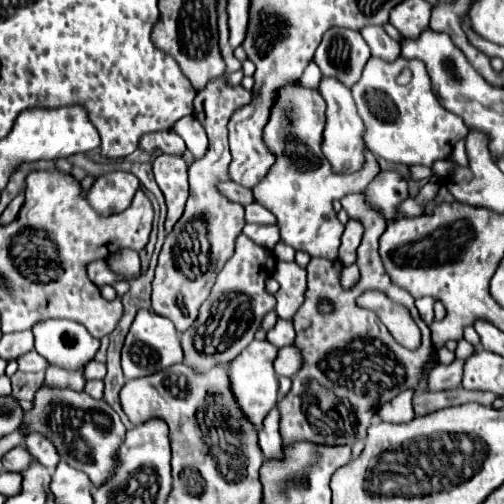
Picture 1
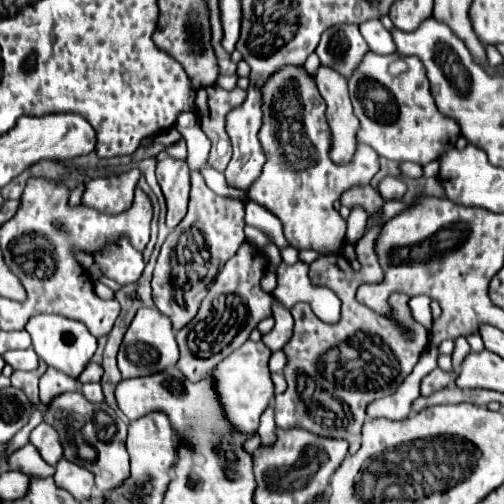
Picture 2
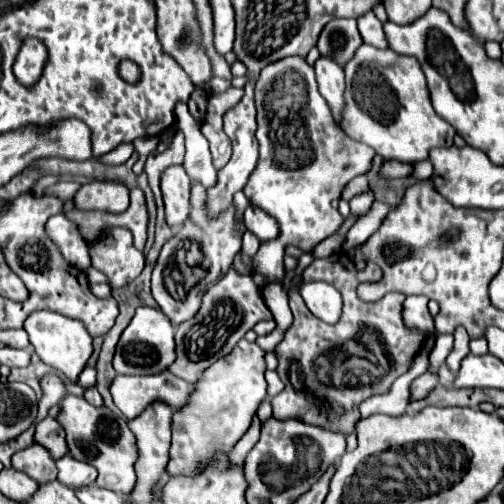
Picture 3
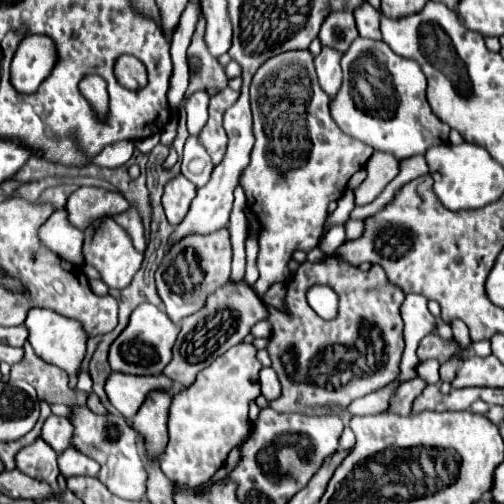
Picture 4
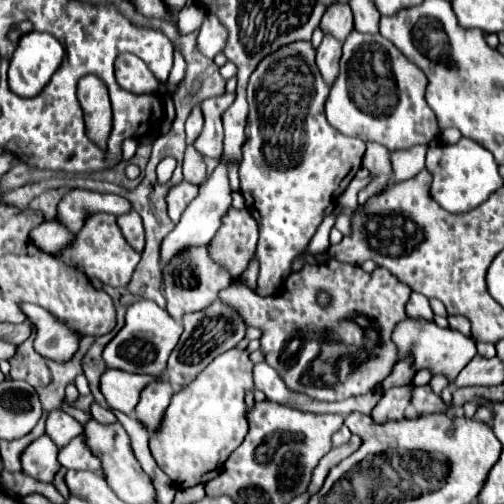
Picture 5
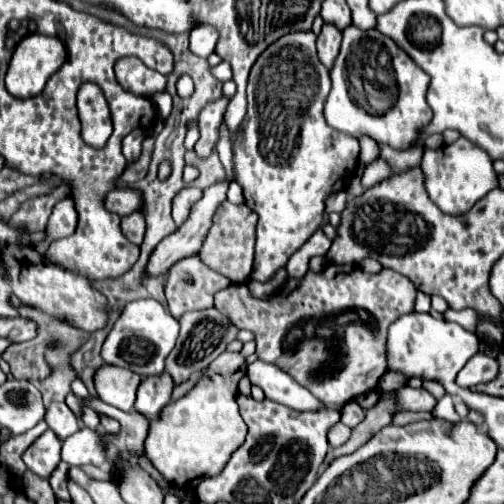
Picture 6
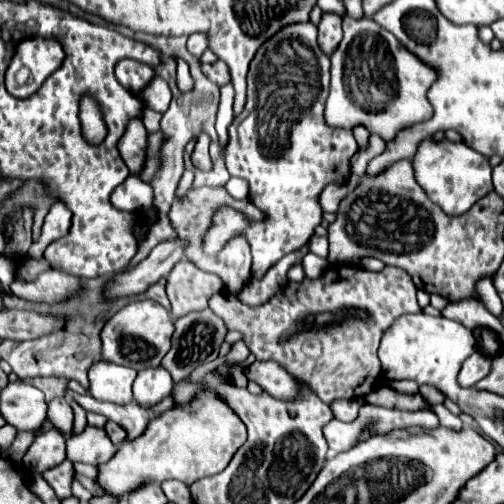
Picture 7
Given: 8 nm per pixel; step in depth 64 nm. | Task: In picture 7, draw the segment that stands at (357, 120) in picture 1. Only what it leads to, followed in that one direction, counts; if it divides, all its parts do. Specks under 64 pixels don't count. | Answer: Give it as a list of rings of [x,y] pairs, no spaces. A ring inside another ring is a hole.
[[[324,14],[318,26],[318,46],[326,56],[332,56],[342,40],[342,20],[332,14]]]

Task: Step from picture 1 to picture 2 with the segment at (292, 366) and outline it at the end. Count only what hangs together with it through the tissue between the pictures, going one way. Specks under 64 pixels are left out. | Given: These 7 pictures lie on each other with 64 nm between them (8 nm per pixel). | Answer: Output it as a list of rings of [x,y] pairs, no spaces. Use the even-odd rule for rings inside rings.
[[[282,350],[272,354],[272,360],[270,360],[270,370],[272,372],[282,372],[286,368],[286,364],[288,364],[288,358],[286,358],[286,354]]]

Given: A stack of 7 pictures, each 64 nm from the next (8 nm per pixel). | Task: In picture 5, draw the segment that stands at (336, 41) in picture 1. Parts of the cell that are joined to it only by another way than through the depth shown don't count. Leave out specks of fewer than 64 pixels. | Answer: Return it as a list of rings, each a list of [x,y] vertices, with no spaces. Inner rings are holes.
[[[332,4],[332,8],[328,8],[328,12],[322,16],[320,30],[324,34],[334,36],[338,42],[344,42],[348,38],[348,34],[354,30],[350,6],[348,4]]]

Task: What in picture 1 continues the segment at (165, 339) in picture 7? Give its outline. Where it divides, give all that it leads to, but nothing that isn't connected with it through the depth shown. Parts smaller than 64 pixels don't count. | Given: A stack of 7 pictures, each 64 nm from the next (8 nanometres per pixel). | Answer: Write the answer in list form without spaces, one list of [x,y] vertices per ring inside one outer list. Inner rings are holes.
[[[138,310],[136,320],[126,336],[124,348],[122,348],[122,370],[126,380],[134,380],[134,378],[142,378],[142,376],[150,376],[154,372],[166,370],[172,364],[182,362],[184,354],[182,354],[182,346],[180,346],[180,336],[174,328],[174,324],[164,318],[158,316],[150,310]]]

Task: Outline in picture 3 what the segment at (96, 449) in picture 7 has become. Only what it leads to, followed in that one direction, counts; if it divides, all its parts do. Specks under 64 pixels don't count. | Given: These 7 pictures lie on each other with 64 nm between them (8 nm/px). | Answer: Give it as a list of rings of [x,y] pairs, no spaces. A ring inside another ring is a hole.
[[[62,456],[60,460],[56,460],[58,466],[58,482],[62,482],[64,486],[78,490],[78,488],[86,488],[90,484],[94,484],[96,480],[96,470],[92,470],[90,464],[72,460],[72,456]]]

